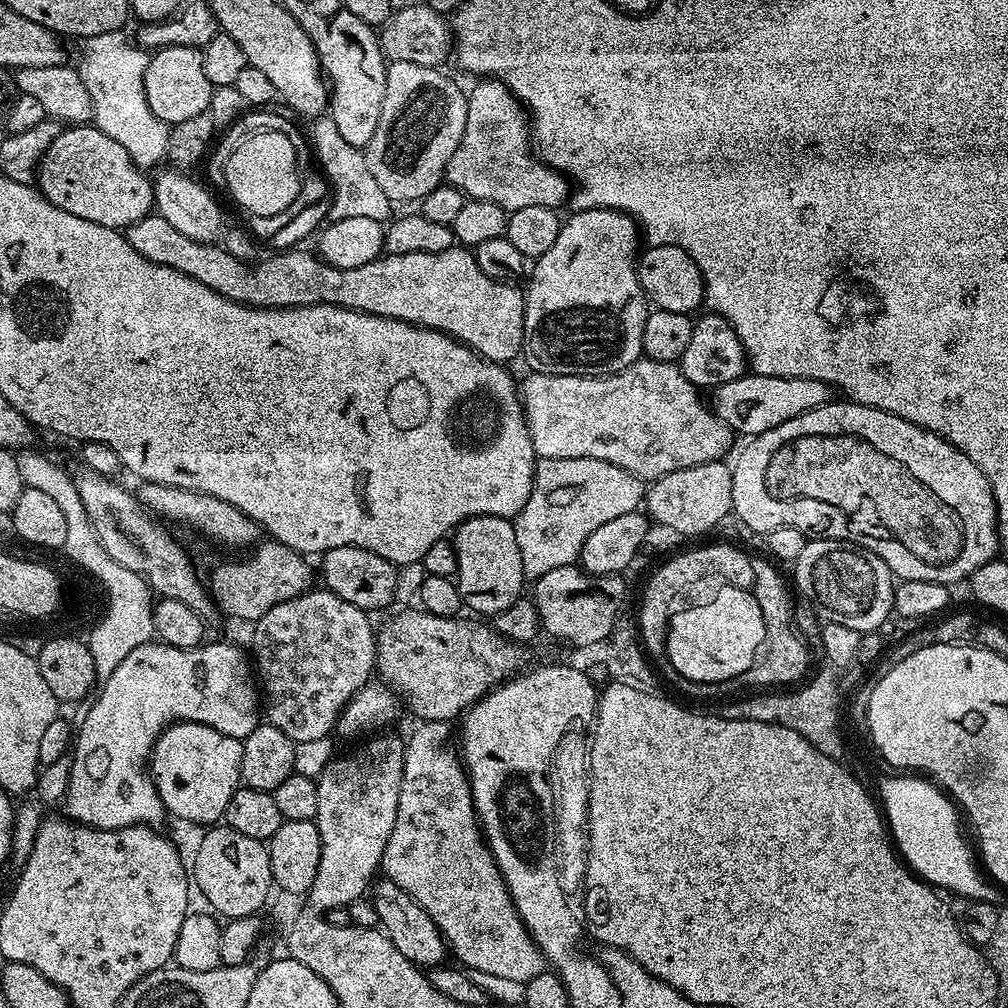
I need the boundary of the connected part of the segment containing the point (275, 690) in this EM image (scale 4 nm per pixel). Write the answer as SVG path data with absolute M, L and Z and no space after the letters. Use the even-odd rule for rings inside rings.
M306 591L301 596L266 610L266 614L255 621L256 633L252 636L251 655L254 657L254 672L262 689L262 708L267 723L282 730L282 734L300 746L333 735L337 718L354 694L358 694L358 690L373 679L376 666L378 636L374 628L372 632L369 613L354 606L354 602L346 602L346 598L338 598L338 594L319 591Z

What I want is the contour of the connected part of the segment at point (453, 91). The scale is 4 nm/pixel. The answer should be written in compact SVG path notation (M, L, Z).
M391 61L386 74L386 98L382 98L382 112L378 114L378 128L374 138L370 138L364 152L370 174L382 186L382 194L393 202L413 200L419 202L430 190L434 190L444 180L444 171L462 142L462 130L466 130L466 110L468 98L465 89L460 89L448 76L443 76L440 68L418 66L414 62Z

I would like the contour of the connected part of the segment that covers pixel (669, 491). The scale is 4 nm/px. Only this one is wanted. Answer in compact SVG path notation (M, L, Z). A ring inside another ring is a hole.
M724 460L706 462L702 466L690 466L686 470L674 470L662 478L651 481L647 485L643 507L653 521L656 520L664 528L677 532L680 536L700 536L703 532L719 529L719 523L726 515L733 515L732 499L734 498L734 482L731 467Z

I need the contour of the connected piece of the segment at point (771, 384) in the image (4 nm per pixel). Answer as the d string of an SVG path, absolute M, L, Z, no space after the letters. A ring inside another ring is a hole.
M752 372L734 378L734 382L719 384L714 389L716 404L714 411L717 418L726 422L733 433L744 435L744 438L761 436L766 430L774 430L774 426L782 426L790 418L798 418L798 414L806 414L833 399L833 389L826 382L818 382L810 378L797 376L767 376Z

